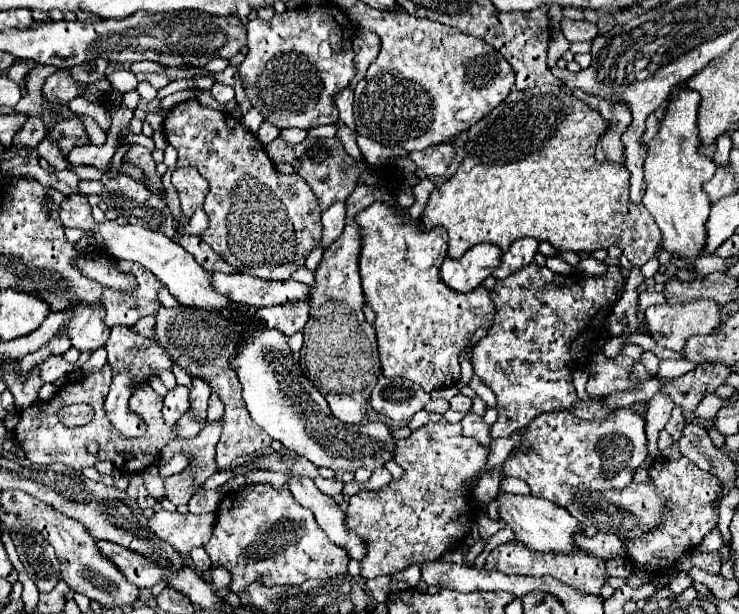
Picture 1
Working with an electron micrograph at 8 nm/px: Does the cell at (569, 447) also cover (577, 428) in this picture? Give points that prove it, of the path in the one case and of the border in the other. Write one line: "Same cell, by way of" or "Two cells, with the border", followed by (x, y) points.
Same cell, by way of (571, 438)

